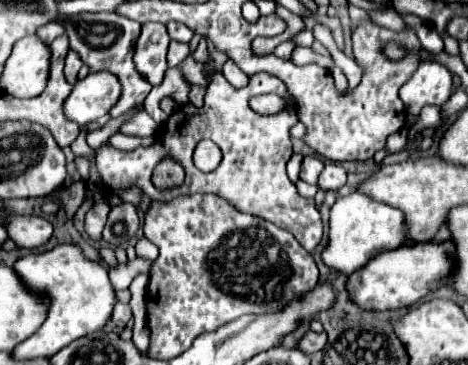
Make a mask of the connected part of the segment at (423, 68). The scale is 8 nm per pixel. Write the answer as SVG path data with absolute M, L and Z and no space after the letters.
M422 61L416 73L400 89L400 99L412 115L418 115L424 105L444 105L450 95L452 75L436 61Z

